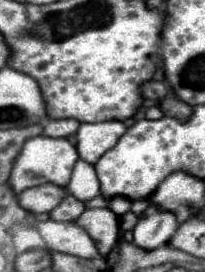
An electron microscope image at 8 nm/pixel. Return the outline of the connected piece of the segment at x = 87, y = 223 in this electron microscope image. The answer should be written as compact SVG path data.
M90 208L76 224L80 224L96 242L102 254L108 254L118 240L118 216L110 208Z

